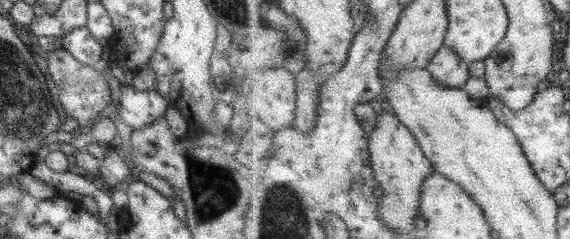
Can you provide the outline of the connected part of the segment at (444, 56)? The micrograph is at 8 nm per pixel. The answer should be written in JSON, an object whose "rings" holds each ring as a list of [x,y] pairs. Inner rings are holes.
{"rings":[[[445,45],[427,68],[434,75],[435,81],[445,87],[462,89],[471,78],[470,64]]]}

